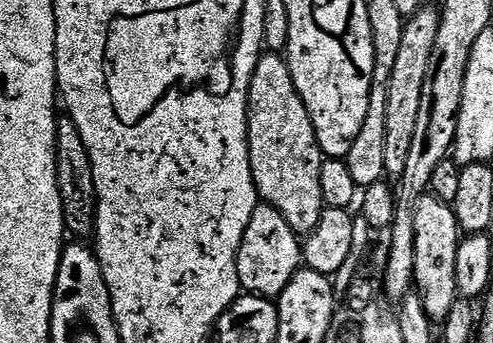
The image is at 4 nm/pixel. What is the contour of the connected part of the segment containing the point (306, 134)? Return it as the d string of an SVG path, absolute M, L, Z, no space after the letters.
M266 52L258 59L258 67L250 81L250 100L246 116L246 139L250 145L250 171L258 197L265 205L276 208L284 220L288 220L288 228L300 236L313 233L320 224L324 211L322 193L320 192L320 168L324 155L316 140L316 132L312 128L312 120L308 116L308 108L304 108L304 100L296 92L296 84L292 80L290 64L278 52Z

